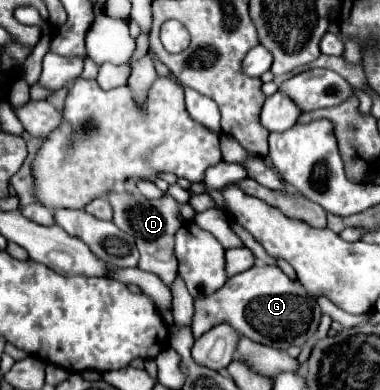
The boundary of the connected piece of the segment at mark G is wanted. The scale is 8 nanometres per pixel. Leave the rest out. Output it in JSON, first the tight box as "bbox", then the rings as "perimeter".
{"bbox":[191,266,319,350],"perimeter":[[[253,266],[237,276],[231,276],[215,294],[195,300],[191,330],[193,336],[199,338],[215,324],[227,322],[241,332],[241,336],[249,336],[249,340],[257,344],[287,350],[289,346],[303,348],[307,342],[311,342],[317,334],[319,320],[319,304],[305,292],[299,280],[291,280],[279,266]]]}

